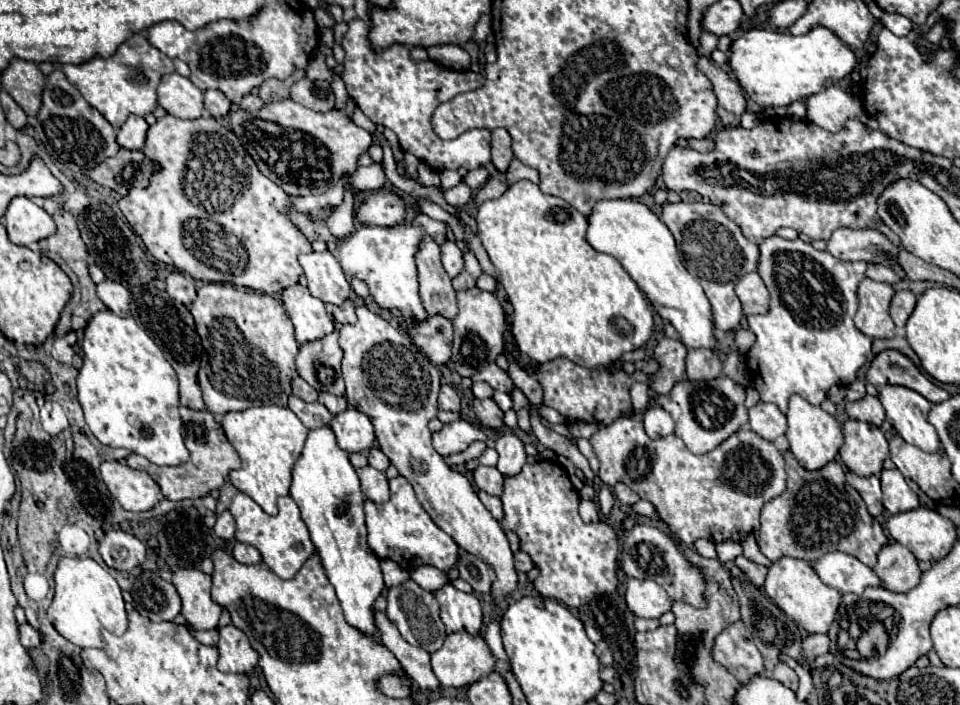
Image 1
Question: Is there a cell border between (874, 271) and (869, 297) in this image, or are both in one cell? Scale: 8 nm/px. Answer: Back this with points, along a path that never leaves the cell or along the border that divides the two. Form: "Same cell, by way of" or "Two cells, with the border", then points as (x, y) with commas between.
Two cells, with the border (866, 277), (871, 278), (872, 280), (876, 280), (876, 282), (885, 282), (886, 284), (892, 285), (894, 287)

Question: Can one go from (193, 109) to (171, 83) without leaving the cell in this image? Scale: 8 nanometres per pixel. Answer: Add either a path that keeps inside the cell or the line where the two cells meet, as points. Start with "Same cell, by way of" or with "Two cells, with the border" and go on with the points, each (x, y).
Same cell, by way of (180, 98)

